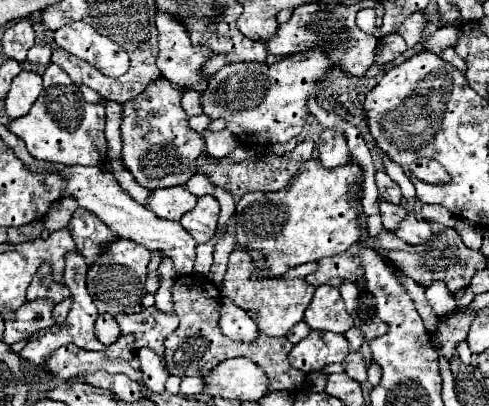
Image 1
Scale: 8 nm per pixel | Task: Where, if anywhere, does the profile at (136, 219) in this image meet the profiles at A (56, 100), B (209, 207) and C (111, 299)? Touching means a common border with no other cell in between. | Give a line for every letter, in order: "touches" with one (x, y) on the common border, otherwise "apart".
A: touches (87, 165)
B: touches (187, 232)
C: touches (136, 243)

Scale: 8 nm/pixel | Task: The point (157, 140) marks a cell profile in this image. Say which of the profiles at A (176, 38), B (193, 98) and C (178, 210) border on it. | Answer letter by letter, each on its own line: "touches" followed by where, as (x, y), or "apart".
A: touches (172, 82)
B: touches (181, 105)
C: touches (169, 186)

